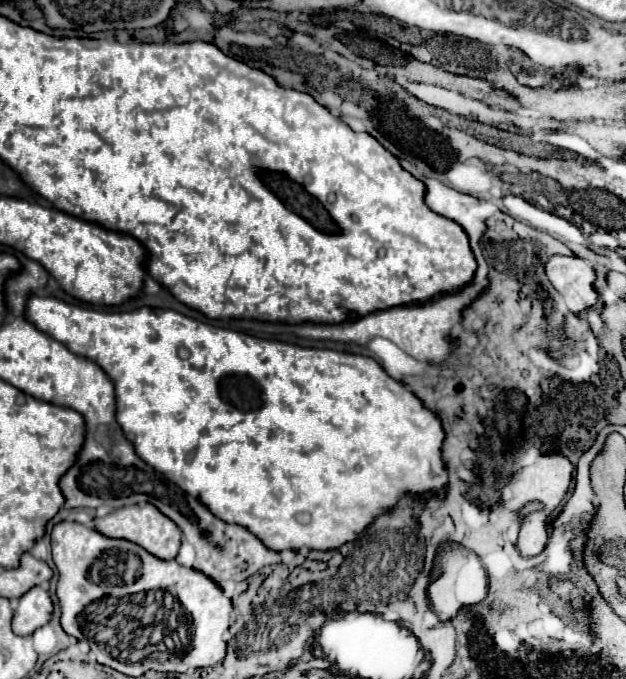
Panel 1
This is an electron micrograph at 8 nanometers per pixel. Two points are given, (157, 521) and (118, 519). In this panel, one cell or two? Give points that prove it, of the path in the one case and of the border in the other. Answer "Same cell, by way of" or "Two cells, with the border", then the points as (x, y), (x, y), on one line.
Same cell, by way of (155, 516), (143, 515), (135, 514)

